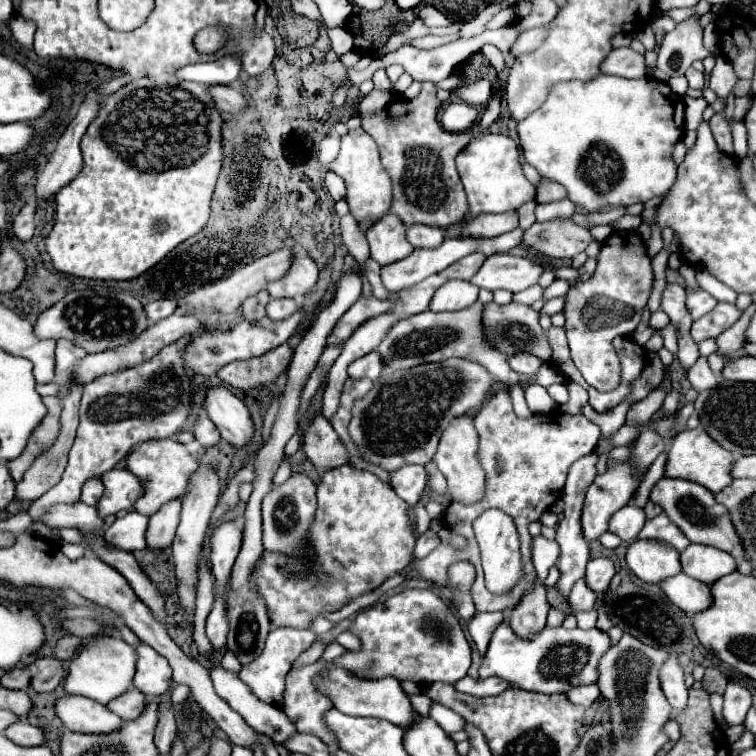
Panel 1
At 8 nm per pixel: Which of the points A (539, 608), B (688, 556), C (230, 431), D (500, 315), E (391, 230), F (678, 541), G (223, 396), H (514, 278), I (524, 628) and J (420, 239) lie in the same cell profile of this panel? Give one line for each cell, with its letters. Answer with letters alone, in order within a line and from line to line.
A I
B
C G
D
E
F
H
J

